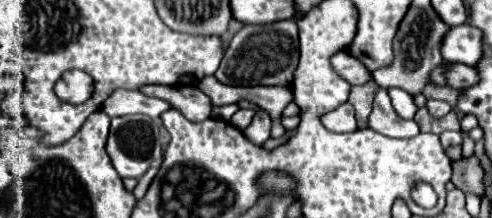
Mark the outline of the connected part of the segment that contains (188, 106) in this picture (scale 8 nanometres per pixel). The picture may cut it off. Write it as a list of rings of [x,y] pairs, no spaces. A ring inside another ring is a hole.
[[[142,86],[138,90],[142,94],[146,94],[146,96],[156,96],[156,98],[168,100],[174,108],[178,108],[178,112],[181,112],[186,120],[192,120],[196,124],[204,122],[206,118],[210,118],[212,102],[197,87]]]

